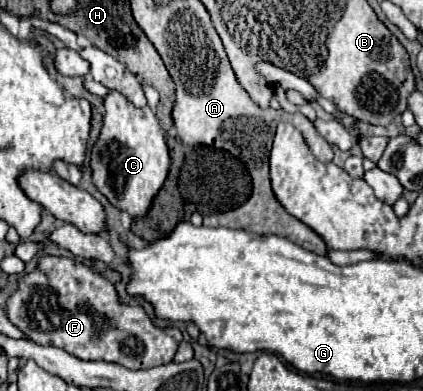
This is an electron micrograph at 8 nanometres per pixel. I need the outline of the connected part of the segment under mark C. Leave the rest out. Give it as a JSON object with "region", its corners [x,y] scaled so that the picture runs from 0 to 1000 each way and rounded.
{"region":[[[258,235],[248,251],[243,327],[229,368],[215,384],[220,465],[239,496],[310,558],[333,558],[357,532],[366,496],[381,486],[400,440],[400,384],[366,286],[343,271],[314,271],[281,235]]]}

